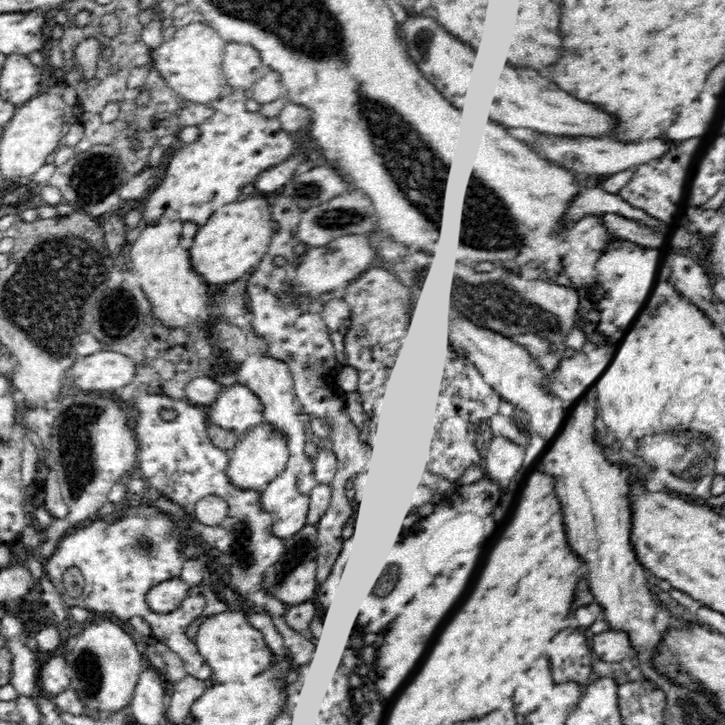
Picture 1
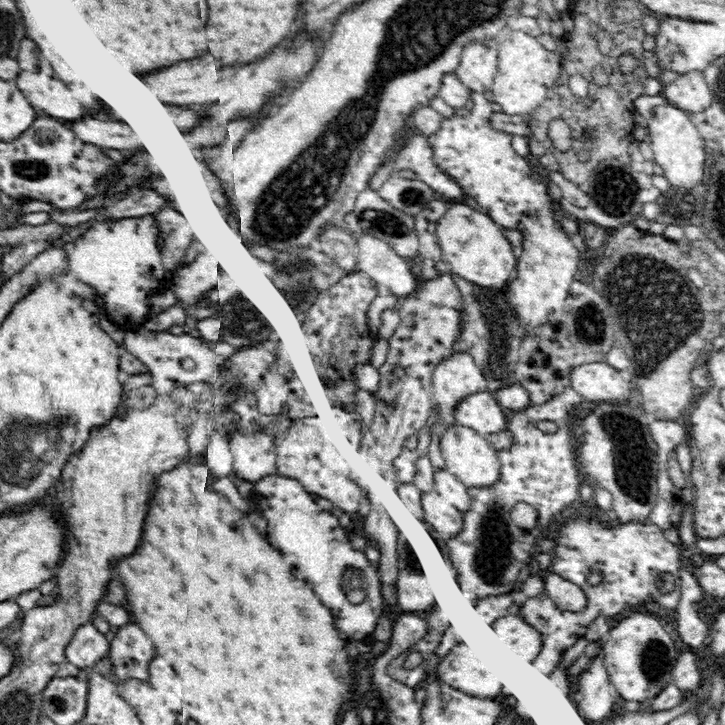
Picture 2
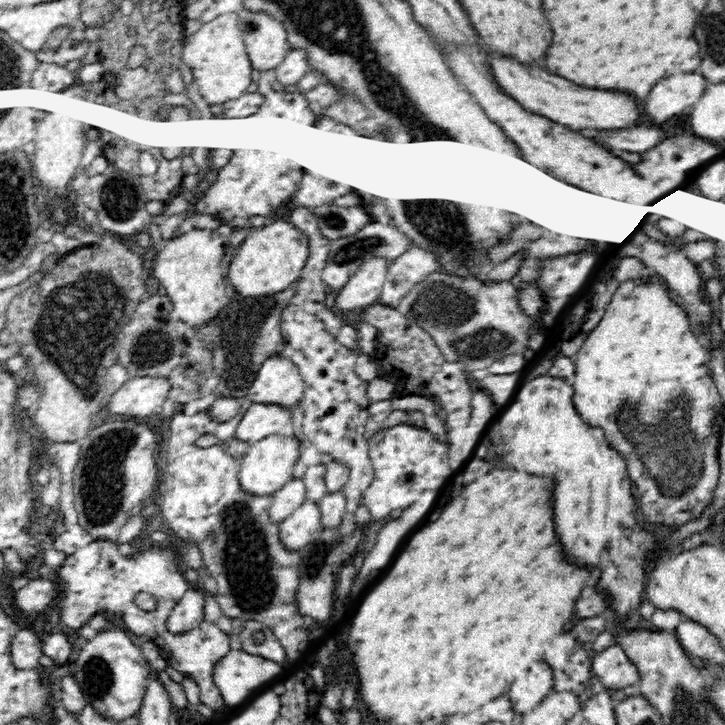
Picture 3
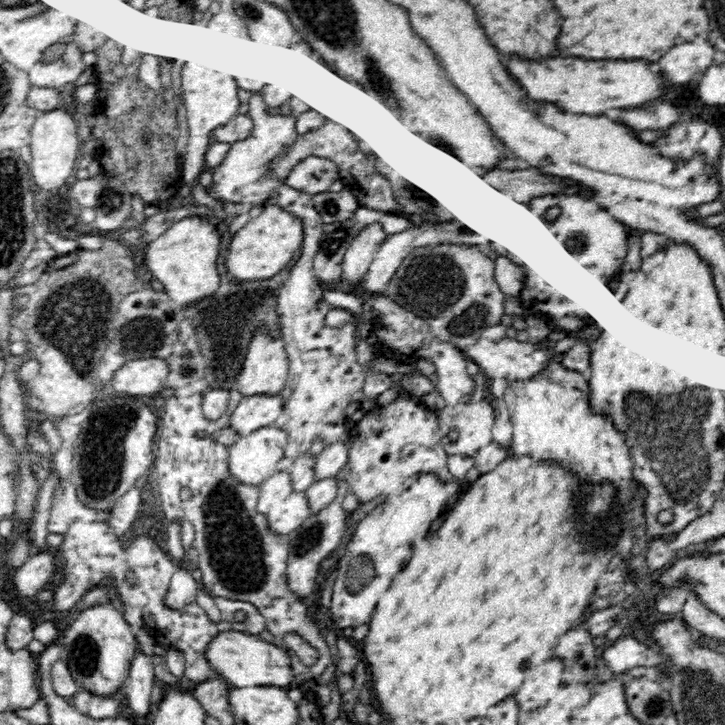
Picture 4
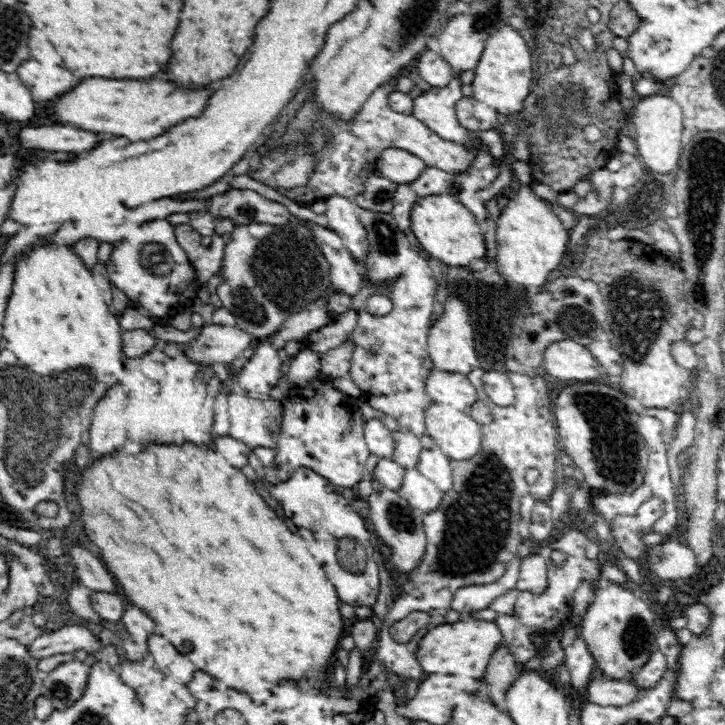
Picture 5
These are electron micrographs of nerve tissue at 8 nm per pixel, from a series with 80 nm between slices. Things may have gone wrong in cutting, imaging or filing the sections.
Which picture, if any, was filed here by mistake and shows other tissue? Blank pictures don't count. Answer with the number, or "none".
none

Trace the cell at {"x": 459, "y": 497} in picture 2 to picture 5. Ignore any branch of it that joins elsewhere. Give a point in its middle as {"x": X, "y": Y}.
{"x": 432, "y": 463}

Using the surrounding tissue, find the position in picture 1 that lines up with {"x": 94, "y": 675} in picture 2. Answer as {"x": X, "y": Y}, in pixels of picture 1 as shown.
{"x": 614, "y": 673}

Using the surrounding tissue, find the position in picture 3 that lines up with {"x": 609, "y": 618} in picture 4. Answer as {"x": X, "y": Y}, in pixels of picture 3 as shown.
{"x": 603, "y": 624}

